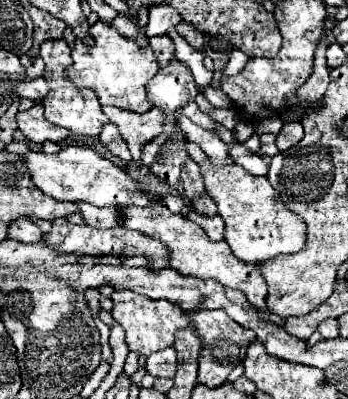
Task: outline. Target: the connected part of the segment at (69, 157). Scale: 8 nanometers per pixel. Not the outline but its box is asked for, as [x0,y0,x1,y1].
[21,145,149,207]

